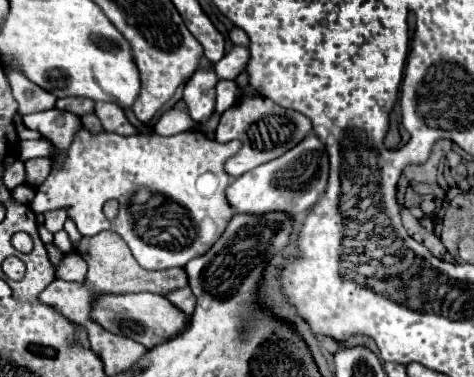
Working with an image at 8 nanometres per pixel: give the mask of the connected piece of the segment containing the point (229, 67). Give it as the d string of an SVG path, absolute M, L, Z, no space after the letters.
M232 46L232 50L220 62L214 64L214 70L222 80L236 80L236 76L244 72L246 64L248 64L248 48Z

